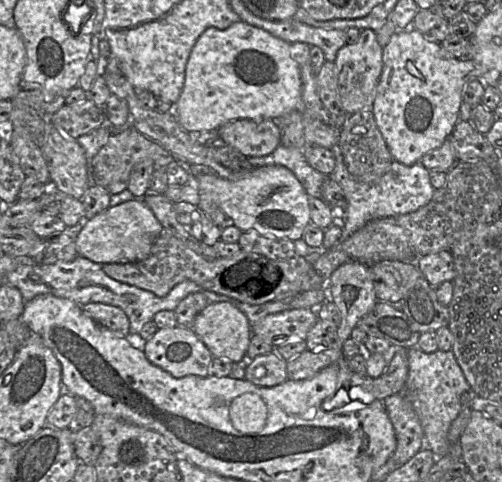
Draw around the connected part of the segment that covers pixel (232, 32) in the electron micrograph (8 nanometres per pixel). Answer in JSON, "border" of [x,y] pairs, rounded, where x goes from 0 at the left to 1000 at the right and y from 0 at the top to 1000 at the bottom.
{"border":[[[482,41],[450,60],[412,58],[394,79],[375,120],[363,191],[335,232],[375,274],[434,268],[474,249],[552,249],[602,222],[602,168],[594,131],[582,120],[578,89]]]}

